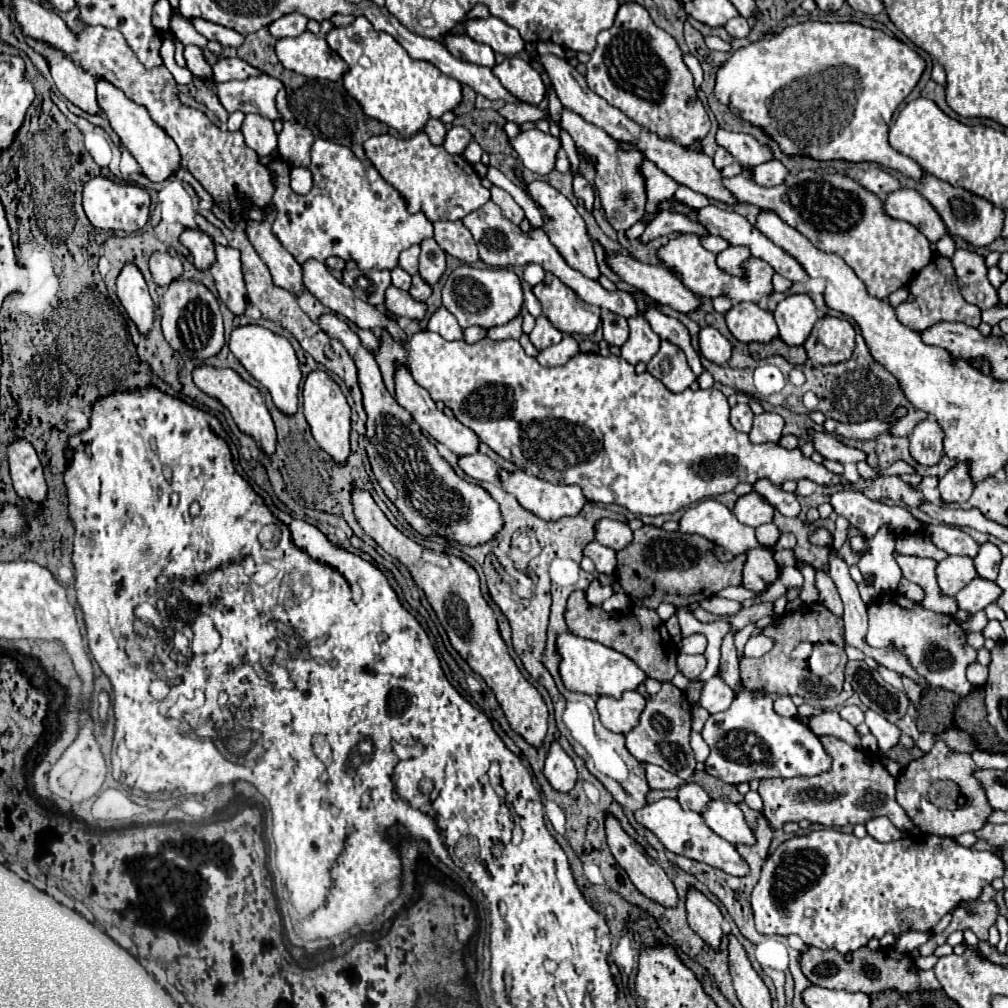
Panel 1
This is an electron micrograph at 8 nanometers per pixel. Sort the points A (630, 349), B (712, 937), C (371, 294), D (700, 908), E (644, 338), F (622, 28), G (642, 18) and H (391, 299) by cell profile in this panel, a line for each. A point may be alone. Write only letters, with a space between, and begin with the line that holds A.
A E
B D
C
F G
H

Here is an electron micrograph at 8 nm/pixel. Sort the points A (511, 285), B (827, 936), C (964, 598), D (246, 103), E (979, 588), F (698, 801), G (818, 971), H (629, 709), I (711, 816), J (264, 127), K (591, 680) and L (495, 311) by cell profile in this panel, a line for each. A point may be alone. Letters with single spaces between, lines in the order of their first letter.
A L
B
C E
D
F
G
H
I
J
K

